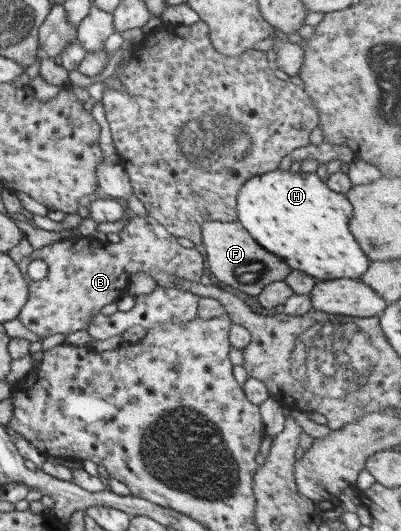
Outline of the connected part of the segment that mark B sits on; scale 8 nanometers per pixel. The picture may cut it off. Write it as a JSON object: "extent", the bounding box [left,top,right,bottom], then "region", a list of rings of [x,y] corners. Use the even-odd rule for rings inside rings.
{"extent":[16,214,203,337],"region":[[[148,214],[145,217],[132,216],[126,227],[118,233],[120,240],[117,243],[98,241],[93,237],[72,237],[58,242],[47,244],[40,249],[35,249],[16,264],[21,277],[27,286],[27,301],[21,307],[16,317],[22,325],[32,331],[37,337],[49,337],[59,333],[67,335],[85,329],[87,322],[95,316],[103,305],[115,302],[119,296],[126,293],[129,279],[135,273],[147,273],[156,285],[161,287],[174,287],[173,281],[199,282],[203,275],[203,259],[196,247],[185,248],[179,245],[176,237],[172,236],[161,224],[156,223]],[[41,259],[47,266],[47,274],[41,280],[33,281],[27,276],[29,262]]]}

